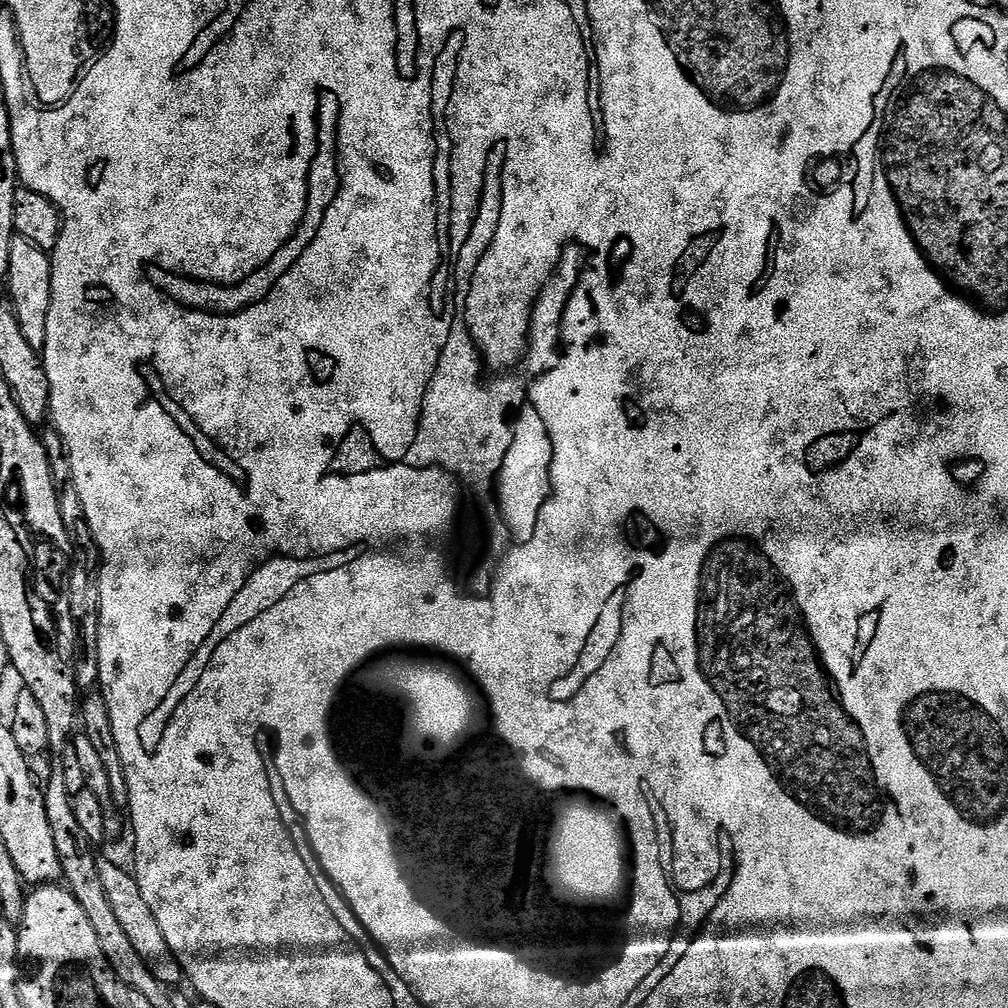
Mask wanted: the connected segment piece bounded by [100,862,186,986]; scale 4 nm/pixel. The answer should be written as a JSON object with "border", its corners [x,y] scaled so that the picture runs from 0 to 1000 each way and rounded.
{"border":[[[106,855],[100,856],[99,866],[101,867],[101,879],[105,883],[105,891],[109,891],[109,900],[113,902],[118,917],[121,918],[125,928],[129,930],[129,936],[132,937],[133,942],[137,942],[141,954],[145,954],[145,958],[149,958],[149,966],[153,966],[153,970],[157,970],[157,974],[162,976],[168,978],[182,977],[185,972],[183,960],[169,942],[169,935],[165,935],[165,927],[161,927],[161,919],[157,919],[157,911],[153,911],[153,903],[149,903],[149,899],[145,899],[145,891],[141,891],[141,883],[137,879],[134,868],[128,862],[126,865],[125,862],[118,861],[115,857],[106,857]]]}

